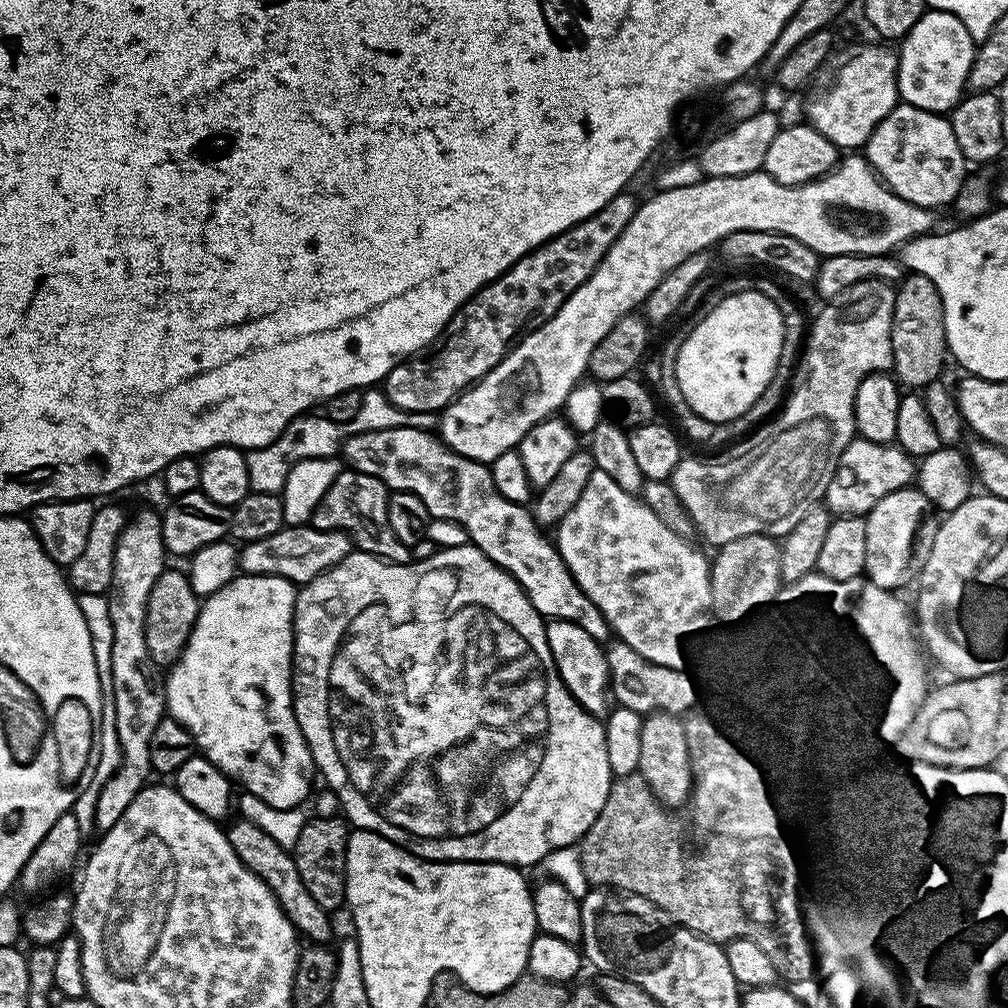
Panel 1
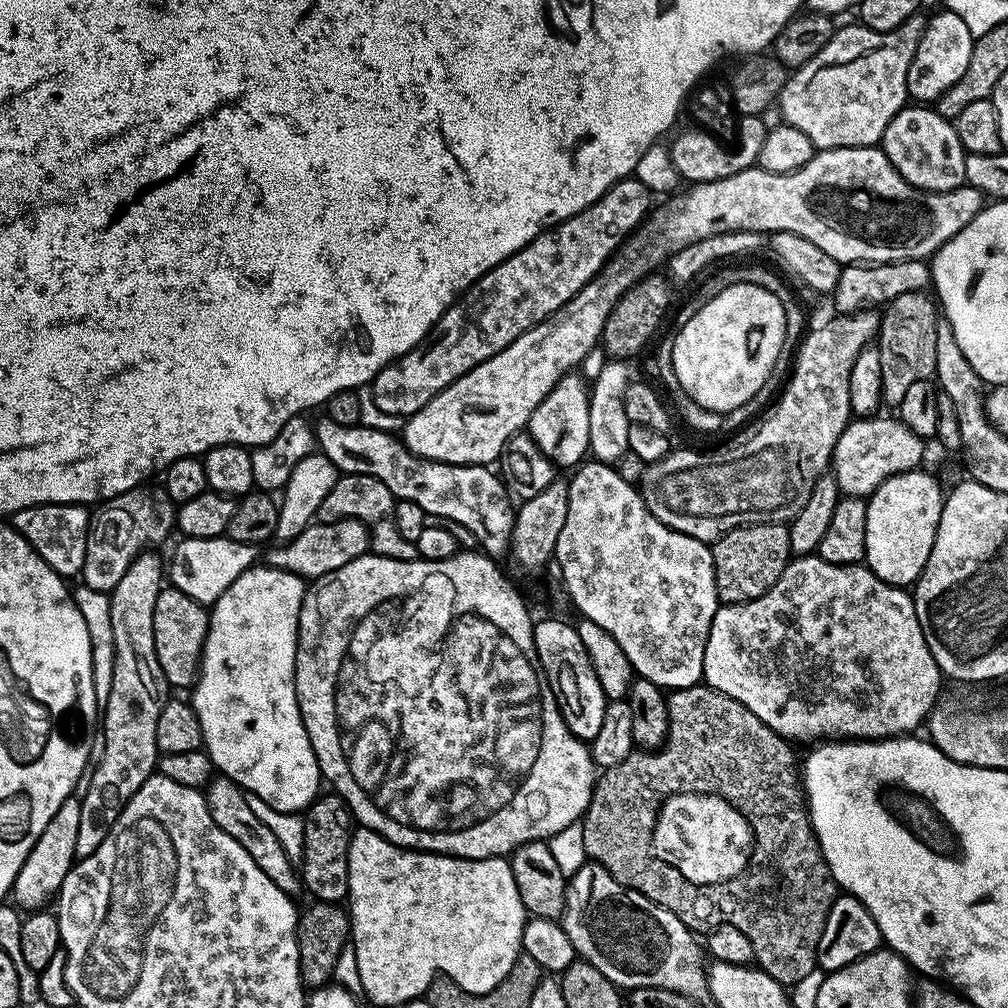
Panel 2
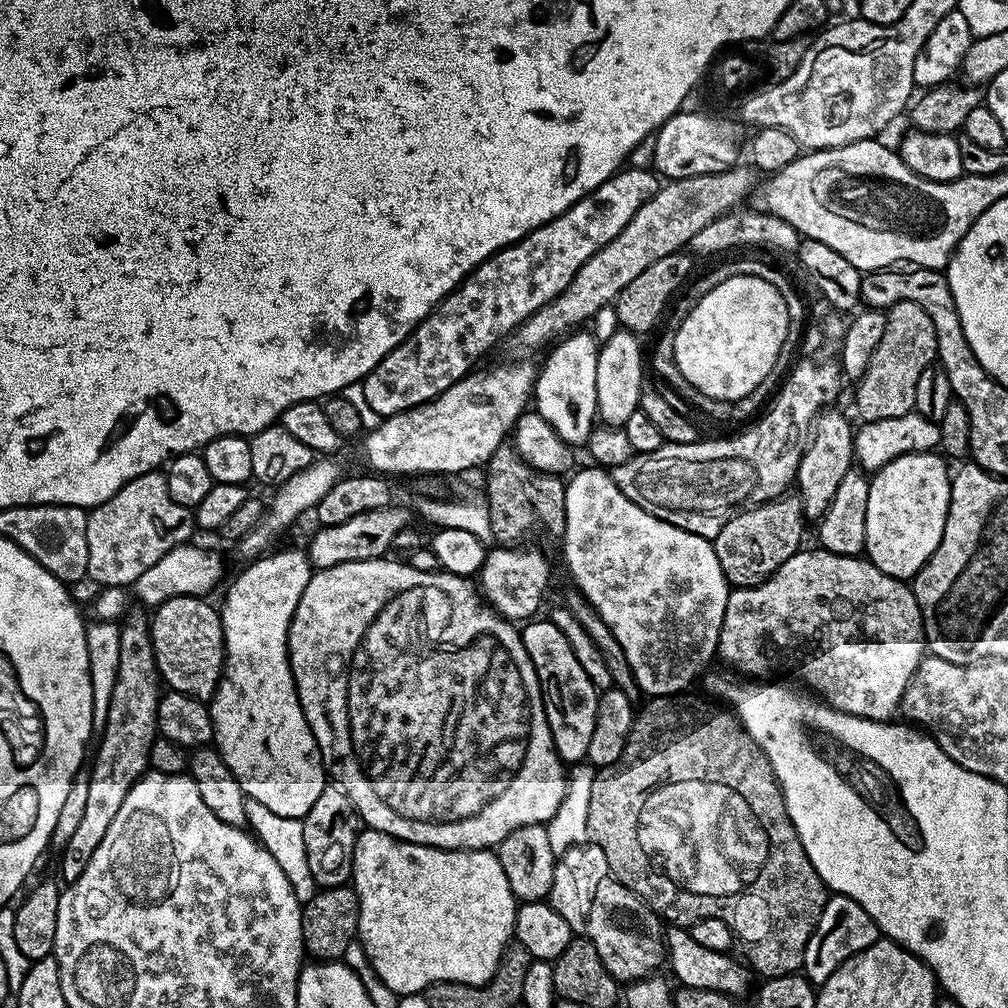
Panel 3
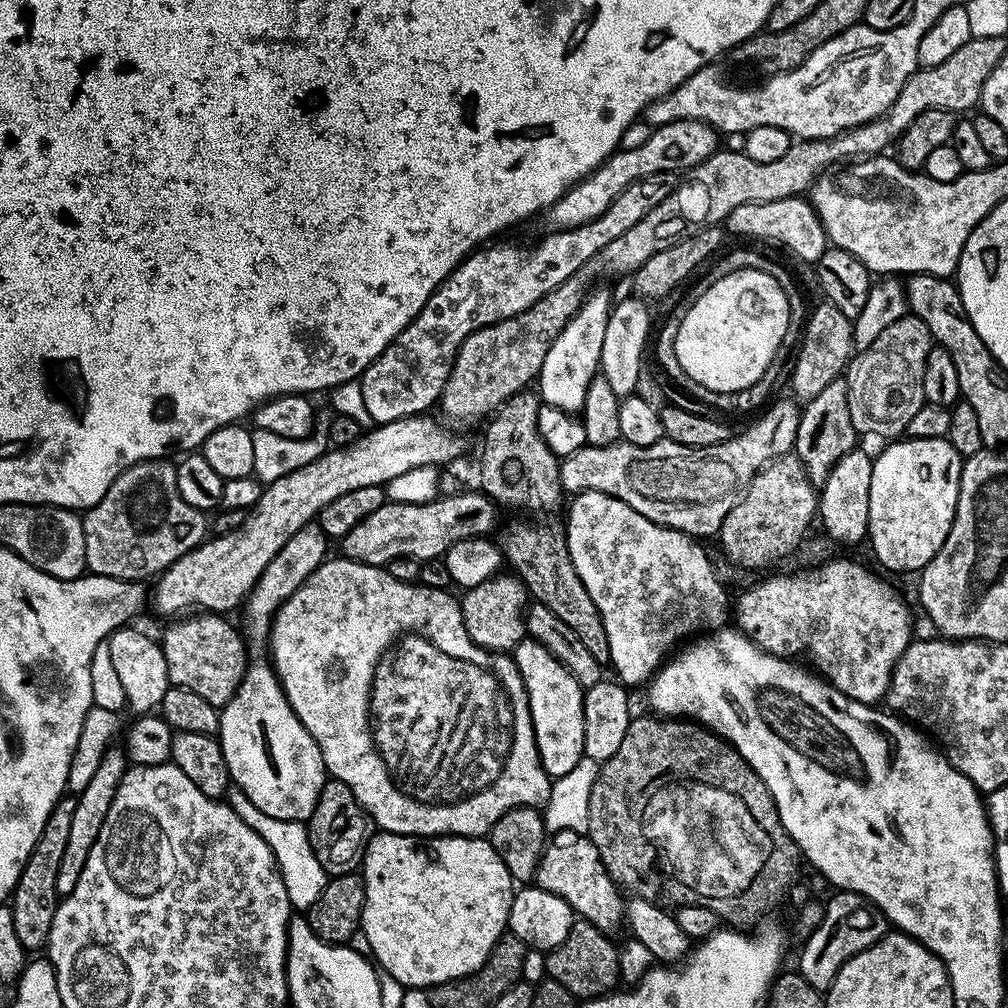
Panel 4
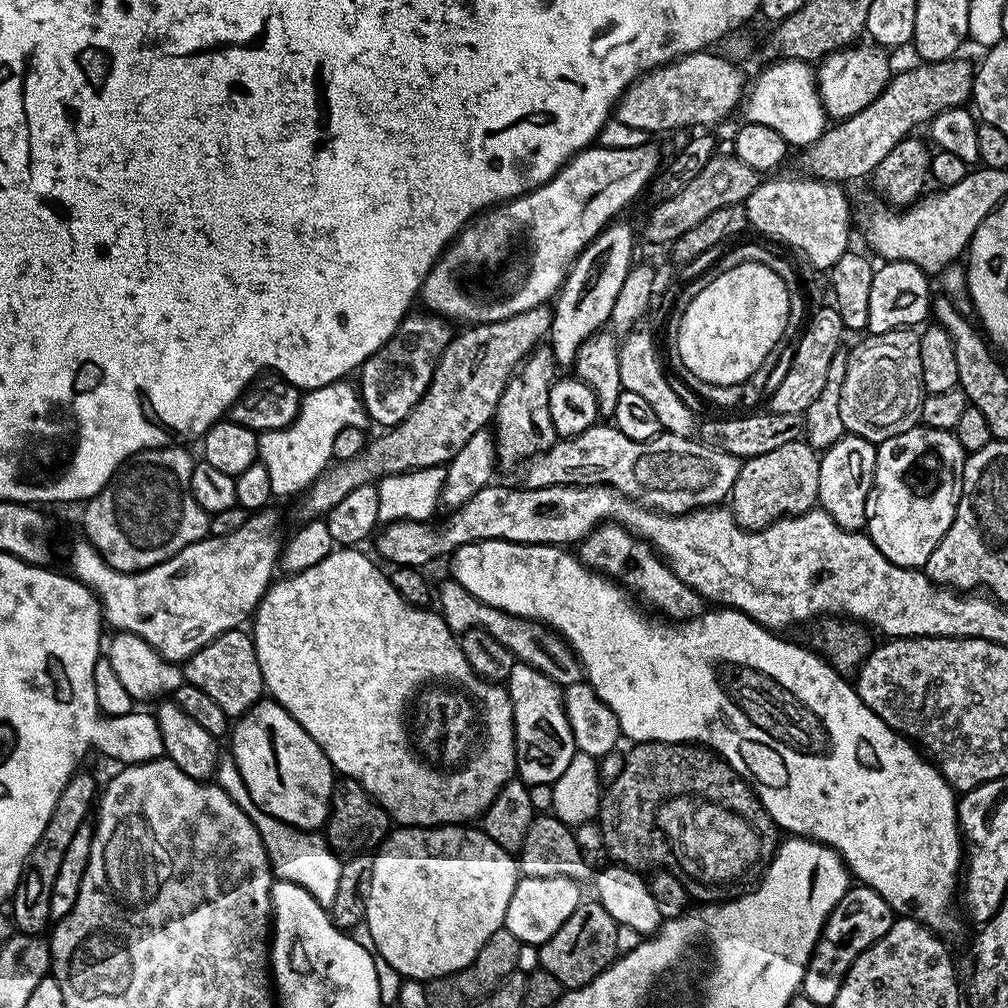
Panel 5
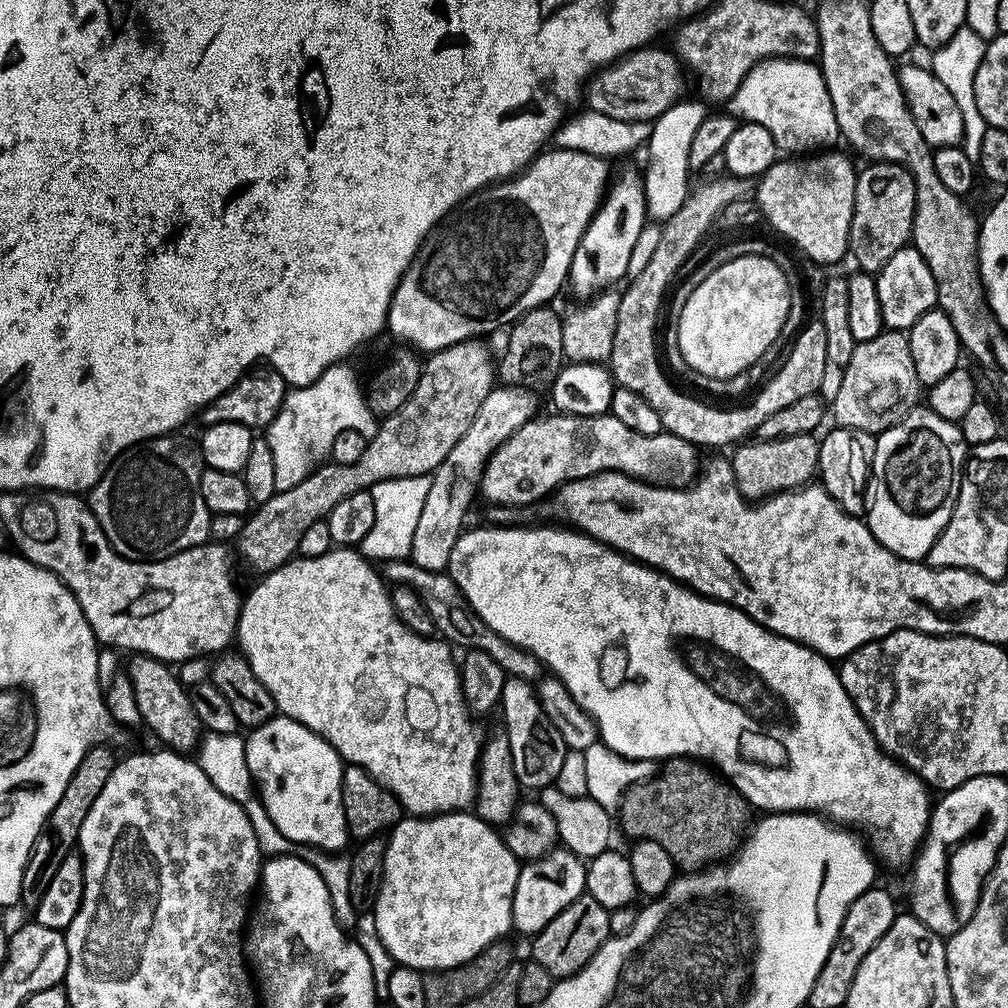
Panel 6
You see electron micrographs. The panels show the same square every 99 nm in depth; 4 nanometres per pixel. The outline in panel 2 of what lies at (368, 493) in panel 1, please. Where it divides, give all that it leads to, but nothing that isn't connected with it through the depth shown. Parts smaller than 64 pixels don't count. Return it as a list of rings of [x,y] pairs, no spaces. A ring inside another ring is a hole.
[[[344,474],[339,477],[330,494],[323,499],[315,519],[321,524],[355,520],[356,523],[364,525],[368,535],[371,536],[371,551],[375,555],[395,560],[417,561],[421,559],[419,547],[413,541],[402,538],[402,534],[398,534],[396,502],[397,499],[386,486],[386,482],[378,482],[378,478],[373,476]]]

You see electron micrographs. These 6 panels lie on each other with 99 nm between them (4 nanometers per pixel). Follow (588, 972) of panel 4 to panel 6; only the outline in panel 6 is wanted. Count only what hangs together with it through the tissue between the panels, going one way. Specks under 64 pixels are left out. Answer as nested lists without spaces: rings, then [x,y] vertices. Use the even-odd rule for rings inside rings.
[[[579,896],[566,906],[566,910],[562,910],[562,914],[558,914],[558,918],[550,918],[548,925],[531,937],[531,959],[546,966],[553,978],[573,976],[590,962],[590,958],[594,958],[596,951],[613,935],[609,913],[609,909],[604,908],[602,902],[594,902],[592,896]]]

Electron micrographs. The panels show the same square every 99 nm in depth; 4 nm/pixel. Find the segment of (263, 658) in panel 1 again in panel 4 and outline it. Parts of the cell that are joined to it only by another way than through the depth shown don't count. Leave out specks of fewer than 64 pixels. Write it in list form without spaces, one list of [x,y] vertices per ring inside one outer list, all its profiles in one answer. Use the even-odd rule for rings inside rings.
[[[310,523],[302,530],[298,530],[298,534],[294,534],[294,538],[290,538],[290,542],[286,542],[286,546],[282,546],[282,550],[278,550],[278,554],[274,554],[270,566],[266,566],[266,570],[262,570],[258,582],[252,588],[252,593],[246,601],[246,609],[248,608],[246,636],[251,643],[252,640],[256,643],[250,648],[253,657],[263,654],[264,648],[260,643],[264,639],[264,643],[269,639],[272,621],[276,619],[276,611],[292,597],[294,590],[298,590],[302,586],[302,582],[306,582],[310,578],[310,574],[316,571],[316,567],[325,563],[327,556],[324,555],[328,552],[328,544],[330,544],[329,537],[324,535],[319,523]],[[253,659],[249,663],[234,698],[220,709],[218,739],[231,783],[243,790],[262,814],[301,822],[310,819],[326,779],[324,756],[294,714],[269,661]]]

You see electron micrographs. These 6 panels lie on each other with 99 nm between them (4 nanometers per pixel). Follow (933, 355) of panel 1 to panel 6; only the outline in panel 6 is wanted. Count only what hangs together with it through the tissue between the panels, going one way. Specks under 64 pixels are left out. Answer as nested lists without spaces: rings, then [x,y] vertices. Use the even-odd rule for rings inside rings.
[[[885,330],[878,338],[870,338],[870,342],[857,344],[850,358],[850,366],[846,366],[846,374],[842,378],[842,387],[830,402],[830,416],[842,428],[853,428],[863,432],[879,434],[894,426],[902,417],[908,415],[922,400],[922,385],[918,382],[918,374],[914,371],[914,357],[910,355],[910,342],[907,335],[900,330]]]

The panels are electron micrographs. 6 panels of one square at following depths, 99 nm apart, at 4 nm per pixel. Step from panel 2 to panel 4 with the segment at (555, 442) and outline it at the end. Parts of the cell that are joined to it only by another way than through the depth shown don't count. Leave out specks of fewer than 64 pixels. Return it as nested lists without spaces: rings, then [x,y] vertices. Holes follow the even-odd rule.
[[[598,288],[589,291],[584,297],[584,305],[576,311],[574,318],[570,318],[570,322],[566,322],[562,334],[554,338],[554,346],[546,350],[546,362],[542,362],[538,377],[538,395],[543,403],[563,412],[576,414],[583,409],[586,390],[600,367],[602,338],[606,338],[606,322],[614,296],[606,289]]]

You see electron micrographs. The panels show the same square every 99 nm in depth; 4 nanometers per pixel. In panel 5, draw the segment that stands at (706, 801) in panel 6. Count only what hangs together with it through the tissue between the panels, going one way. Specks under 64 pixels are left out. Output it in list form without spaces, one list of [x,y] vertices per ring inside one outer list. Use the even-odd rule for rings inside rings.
[[[650,742],[649,744],[631,745],[632,749],[623,757],[624,764],[616,777],[607,781],[600,797],[600,814],[598,825],[603,840],[603,851],[608,851],[609,861],[622,865],[623,868],[637,870],[651,869],[652,859],[656,856],[656,837],[661,837],[661,831],[656,826],[656,809],[665,800],[674,796],[691,796],[702,800],[710,800],[713,804],[721,804],[731,812],[737,812],[746,823],[751,824],[761,841],[768,836],[778,836],[776,823],[762,806],[752,785],[747,784],[724,760],[715,755],[710,748],[699,744],[667,744],[666,742]]]

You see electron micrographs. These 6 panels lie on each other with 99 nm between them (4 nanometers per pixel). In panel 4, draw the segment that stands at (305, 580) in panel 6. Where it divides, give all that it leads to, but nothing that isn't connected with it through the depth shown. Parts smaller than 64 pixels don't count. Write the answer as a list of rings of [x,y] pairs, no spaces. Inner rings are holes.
[[[354,558],[339,559],[333,564],[325,562],[316,567],[316,571],[310,574],[310,578],[302,582],[302,586],[294,590],[292,597],[276,611],[276,619],[272,621],[270,640],[270,648],[272,644],[273,650],[276,651],[276,660],[274,659],[276,676],[284,685],[284,693],[294,714],[300,717],[302,726],[306,726],[308,733],[315,738],[318,750],[324,756],[325,773],[330,774],[331,779],[341,780],[346,782],[346,786],[350,786],[350,790],[356,795],[357,802],[363,804],[369,821],[377,829],[407,836],[425,838],[479,836],[484,838],[492,831],[494,822],[502,818],[502,814],[506,814],[512,808],[521,807],[525,800],[544,800],[544,778],[548,775],[548,771],[540,765],[540,756],[531,751],[522,752],[522,742],[512,742],[512,740],[502,738],[502,734],[522,734],[522,730],[502,730],[502,728],[522,728],[522,722],[512,722],[512,720],[522,720],[522,704],[521,701],[520,704],[516,701],[517,691],[509,690],[507,687],[492,690],[492,716],[490,716],[492,726],[488,728],[490,736],[486,736],[490,738],[488,740],[490,746],[482,746],[484,734],[472,734],[472,732],[482,730],[478,720],[486,718],[486,714],[484,712],[476,714],[474,724],[462,726],[462,720],[466,720],[466,714],[462,712],[466,710],[466,704],[468,704],[468,702],[462,702],[462,690],[468,694],[466,686],[462,686],[466,684],[466,678],[460,678],[458,688],[450,688],[452,706],[446,702],[446,712],[454,712],[454,720],[450,728],[446,722],[442,722],[438,728],[434,726],[434,720],[436,720],[434,696],[430,696],[430,706],[420,704],[422,708],[416,710],[414,720],[408,728],[408,734],[402,742],[404,746],[398,754],[402,756],[402,768],[398,776],[390,776],[390,778],[396,778],[396,786],[391,782],[386,782],[383,764],[380,764],[380,760],[376,760],[376,752],[370,750],[368,735],[362,730],[362,703],[363,700],[368,700],[367,688],[414,688],[404,682],[404,678],[408,676],[406,672],[408,666],[406,666],[406,658],[400,656],[402,646],[406,644],[412,626],[420,628],[420,634],[418,634],[420,642],[426,638],[428,642],[436,644],[436,650],[449,649],[444,656],[455,654],[469,658],[483,657],[486,650],[482,645],[475,644],[468,636],[466,626],[461,620],[461,601],[456,596],[452,597],[451,591],[443,588],[413,586],[401,580],[395,580],[387,570],[381,570],[377,565],[363,564]],[[478,750],[490,750],[488,754],[492,756],[488,758],[494,758],[498,766],[500,766],[500,758],[512,758],[512,764],[508,764],[508,772],[504,772],[504,776],[500,776],[500,784],[496,784],[496,792],[484,792],[484,796],[480,796],[482,782],[478,782],[478,778],[486,778],[486,776],[478,776],[478,770],[484,770],[482,768],[484,764],[480,762],[480,768],[474,764],[474,758],[484,758],[476,754]],[[458,762],[460,762],[460,768],[464,766],[464,770],[470,772],[472,776],[474,799],[467,801],[463,806],[451,807],[450,802],[444,798],[446,780],[442,782],[440,778],[446,778],[450,774],[456,776]]]

